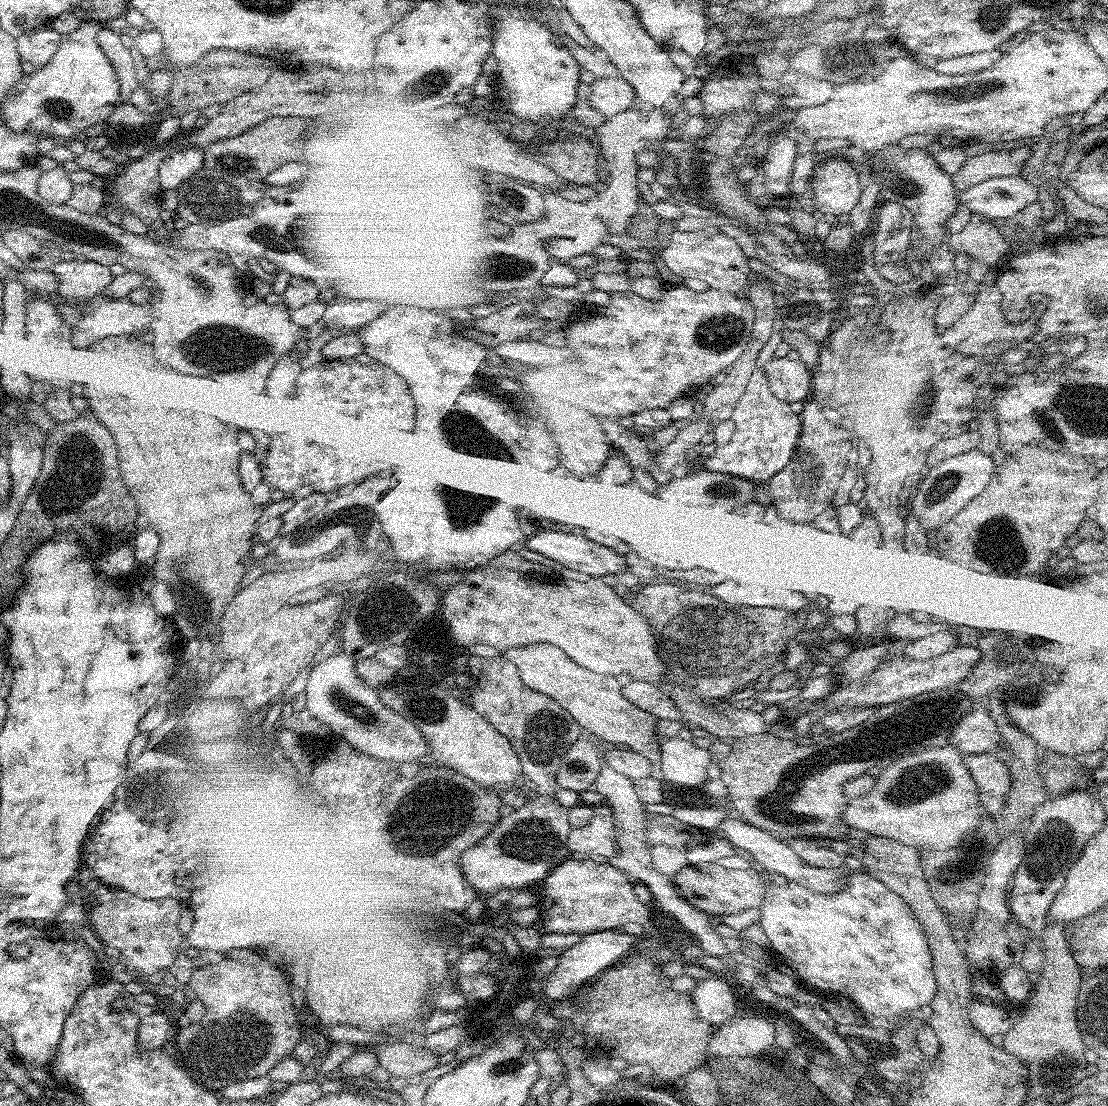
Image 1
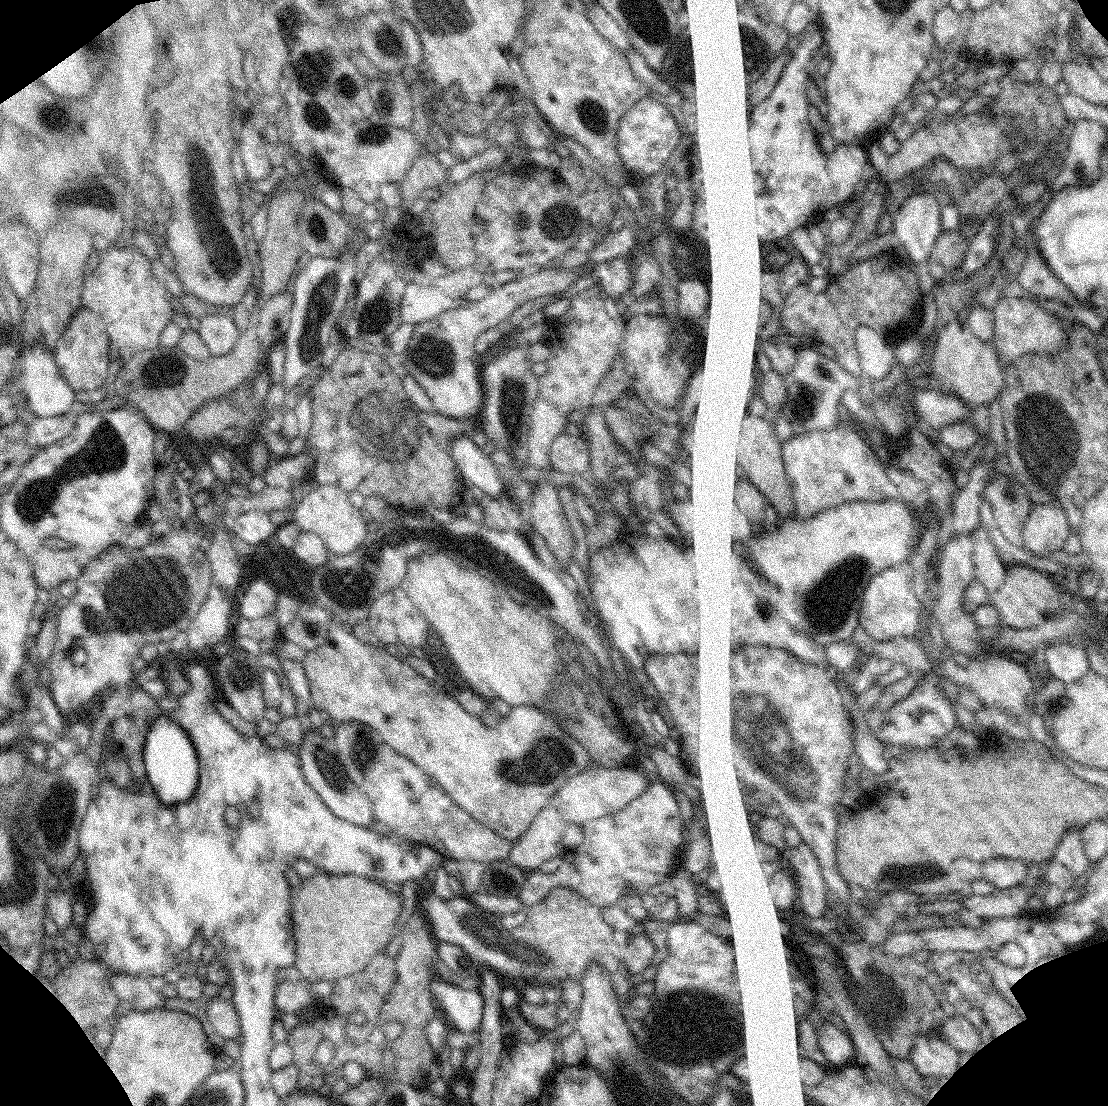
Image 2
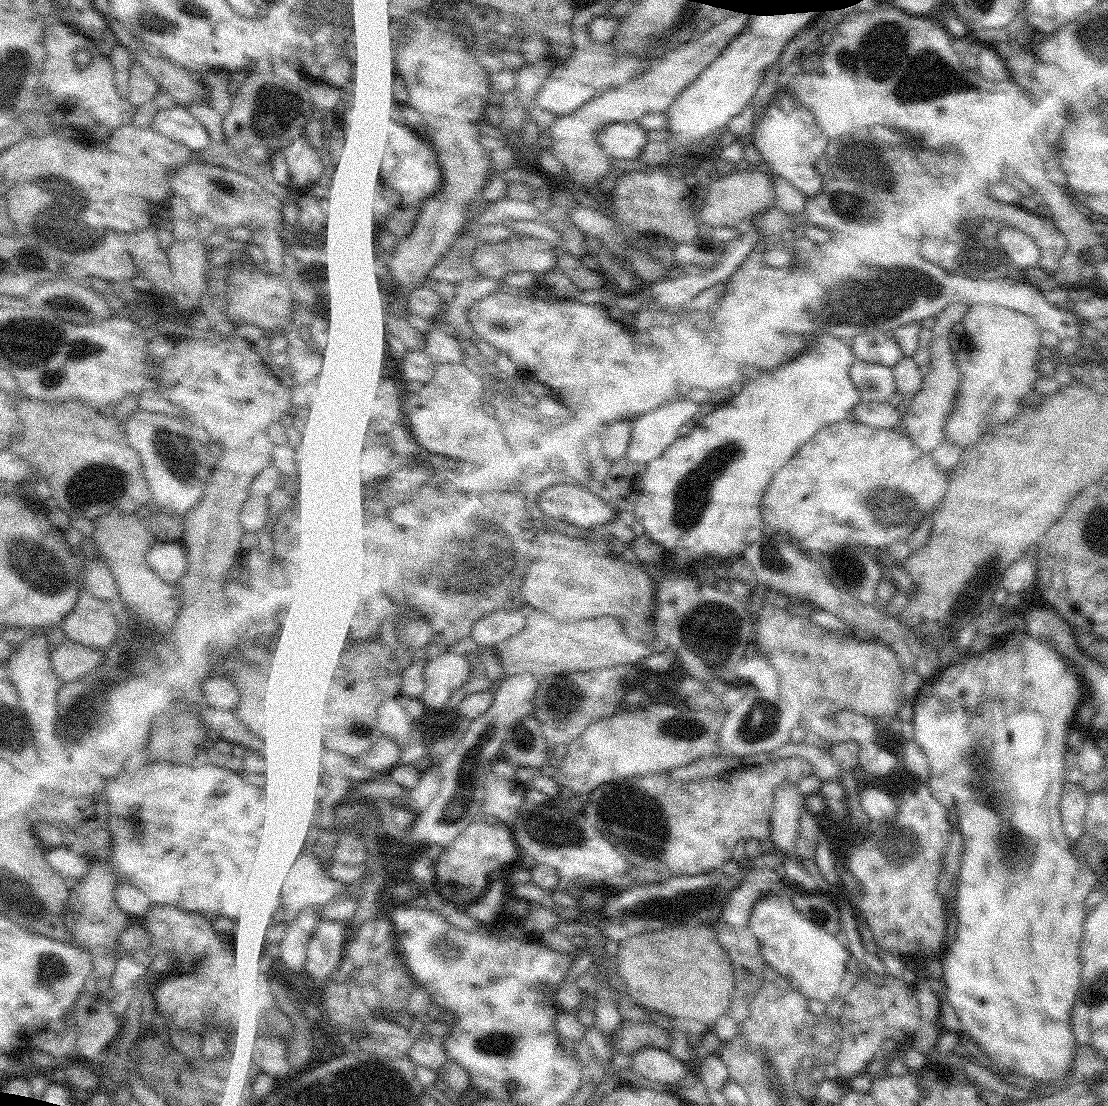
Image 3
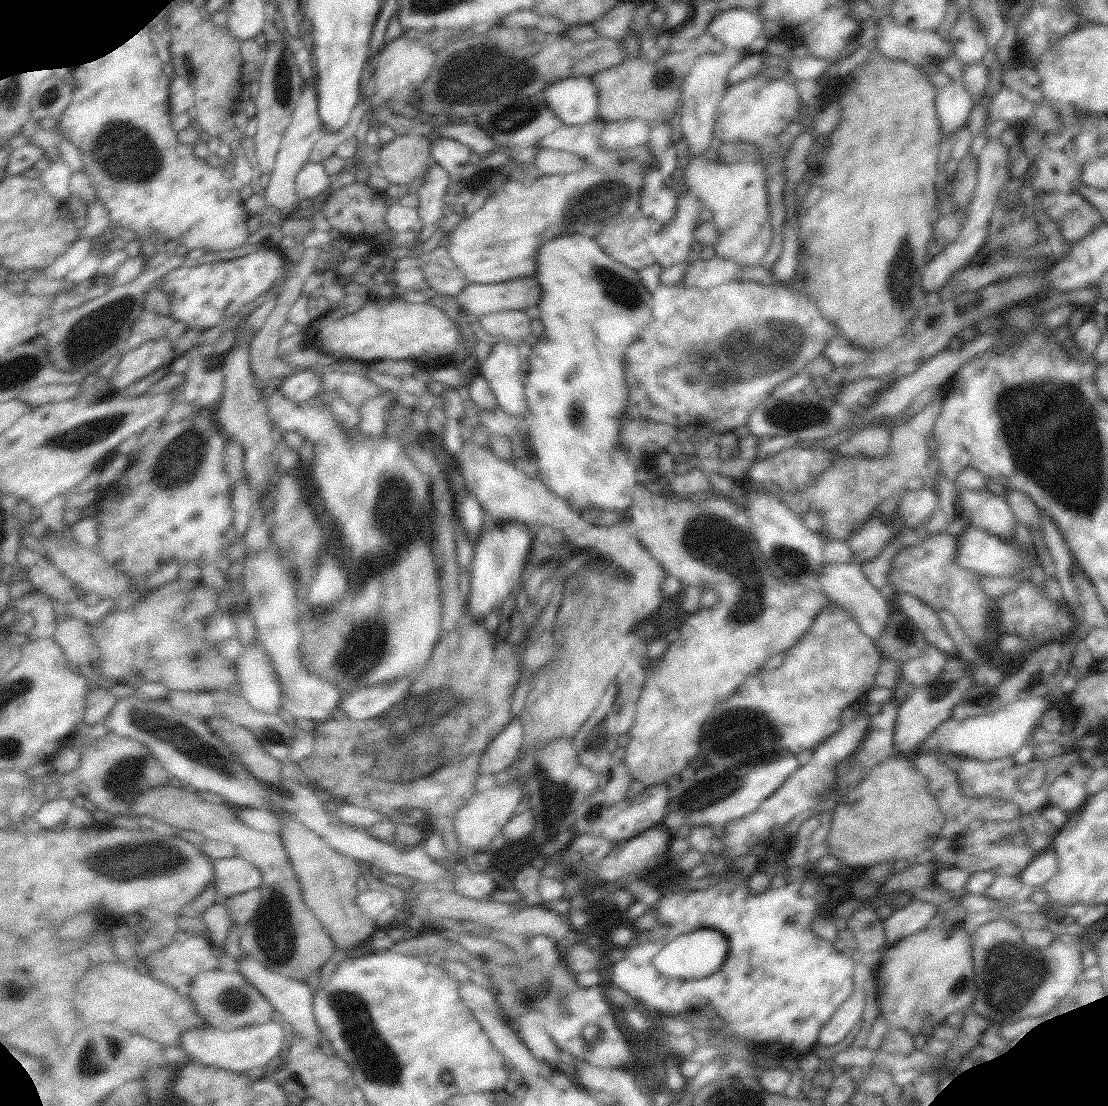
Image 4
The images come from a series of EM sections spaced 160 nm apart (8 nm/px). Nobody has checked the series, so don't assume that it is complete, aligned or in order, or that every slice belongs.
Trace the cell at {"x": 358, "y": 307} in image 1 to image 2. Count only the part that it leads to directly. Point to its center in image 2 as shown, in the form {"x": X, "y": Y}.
{"x": 907, "y": 650}

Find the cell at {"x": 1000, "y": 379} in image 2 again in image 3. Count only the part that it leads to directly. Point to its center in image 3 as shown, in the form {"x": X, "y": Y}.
{"x": 743, "y": 196}

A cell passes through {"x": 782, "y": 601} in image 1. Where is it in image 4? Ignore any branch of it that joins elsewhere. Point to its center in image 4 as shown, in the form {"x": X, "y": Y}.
{"x": 370, "y": 704}

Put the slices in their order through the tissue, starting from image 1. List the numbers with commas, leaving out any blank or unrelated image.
1, 3, 4, 2

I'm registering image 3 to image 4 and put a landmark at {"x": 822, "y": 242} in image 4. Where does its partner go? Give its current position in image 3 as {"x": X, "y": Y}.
{"x": 986, "y": 456}

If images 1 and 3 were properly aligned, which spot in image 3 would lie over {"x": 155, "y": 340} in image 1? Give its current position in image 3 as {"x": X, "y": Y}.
{"x": 1054, "y": 400}

